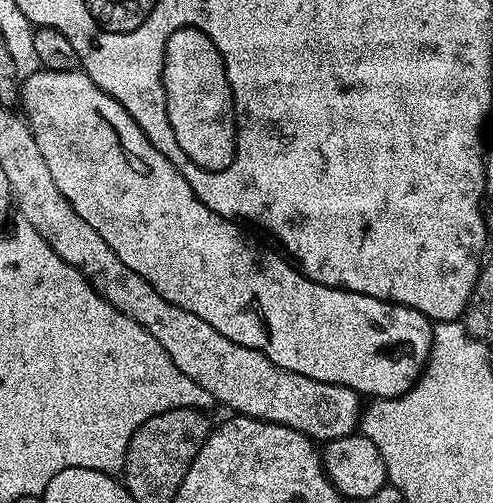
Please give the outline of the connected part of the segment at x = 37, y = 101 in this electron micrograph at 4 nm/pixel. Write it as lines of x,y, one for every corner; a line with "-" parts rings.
40,67
37,72
30,73
22,82
22,107
22,116
31,128
33,139
37,139
37,148
49,167
49,175
53,175
53,183
57,183
57,188
61,190
61,195
65,195
73,211
77,211
77,215
81,215
81,219
85,219
85,223
89,223
89,227
93,227
93,231
97,231
97,235
101,235
101,239
105,239
105,243
113,247
117,259
121,259
125,267
137,271
137,275
141,275
141,279
145,279
145,283
149,283
149,287
153,287
153,291
157,291
157,295
161,295
169,303
197,315
197,319
205,319
205,323
221,331
225,339
233,339
233,343
241,343
241,347
253,347
253,351
261,351
261,355
265,355
274,365
285,371
297,371
297,375
309,375
309,379
317,379
321,383
344,385
360,395
372,393
370,396
375,399
398,397
399,394
409,391
417,378
423,374
433,343
433,323
428,317
421,315
421,311
404,305
395,305
392,301
373,299
369,295
351,293
347,289
337,289
333,285
317,283
299,272
290,260
284,259
278,252
271,253
259,261
258,251
243,238
243,233
239,230
242,228
236,222
227,221
221,215
209,211
209,207
205,207
205,203
197,199
185,175
181,175
181,171
177,171
177,167
173,167
173,163
169,163
169,159
165,159
165,155
161,155
161,151
157,151
157,147
153,147
153,143
145,139
141,127
137,127
129,111
125,111
125,107
121,107
117,99
101,91
101,87
97,87
97,83
93,83
93,79
89,79
87,73
78,68
49,70

